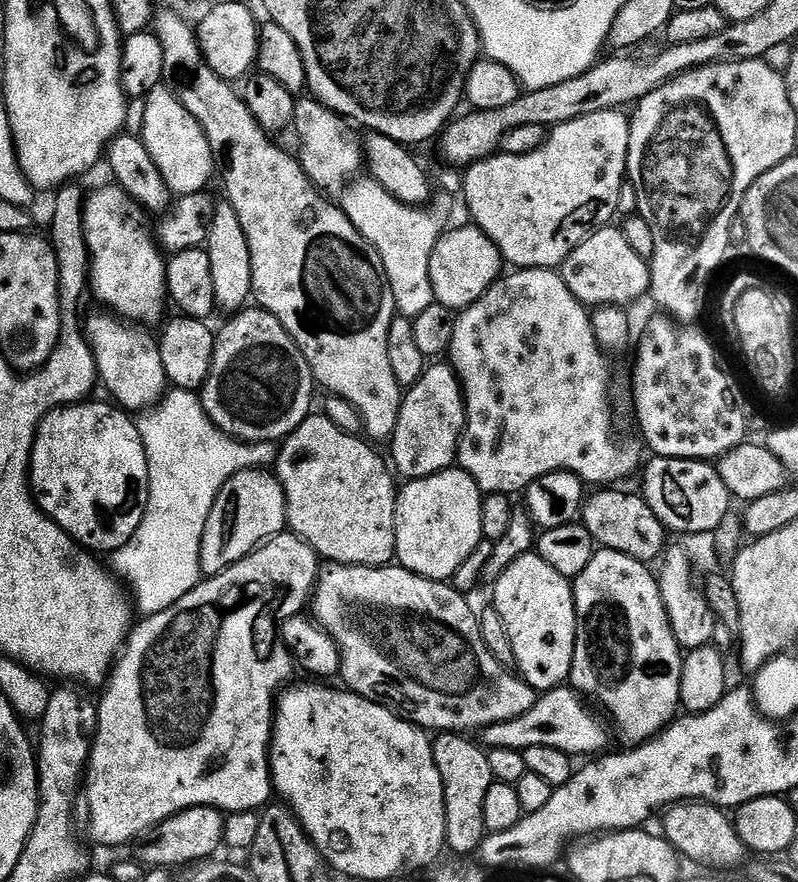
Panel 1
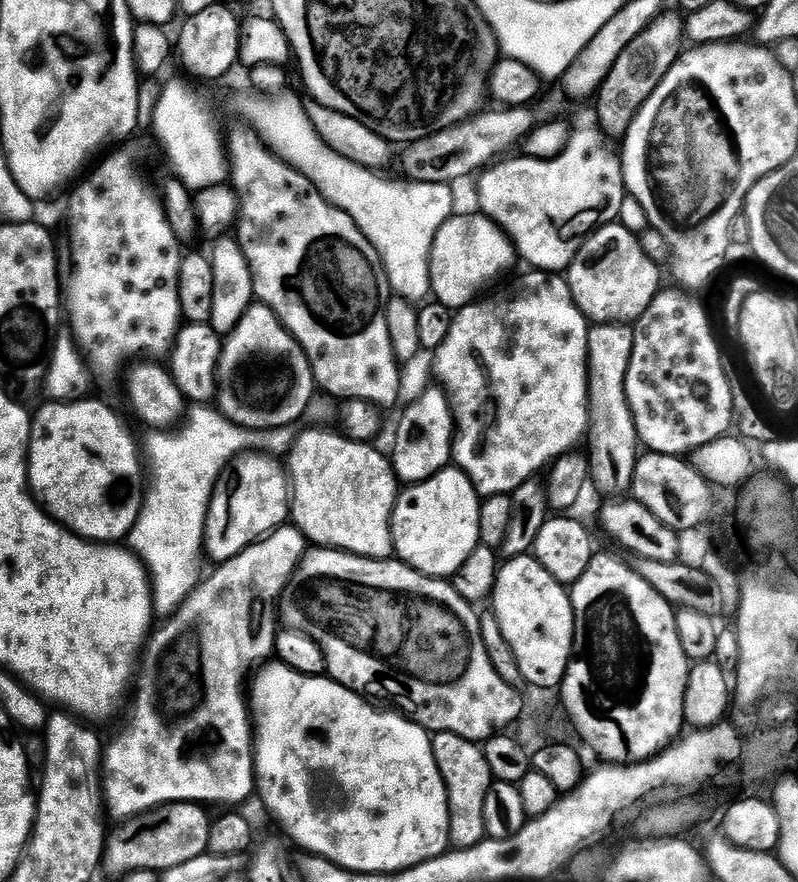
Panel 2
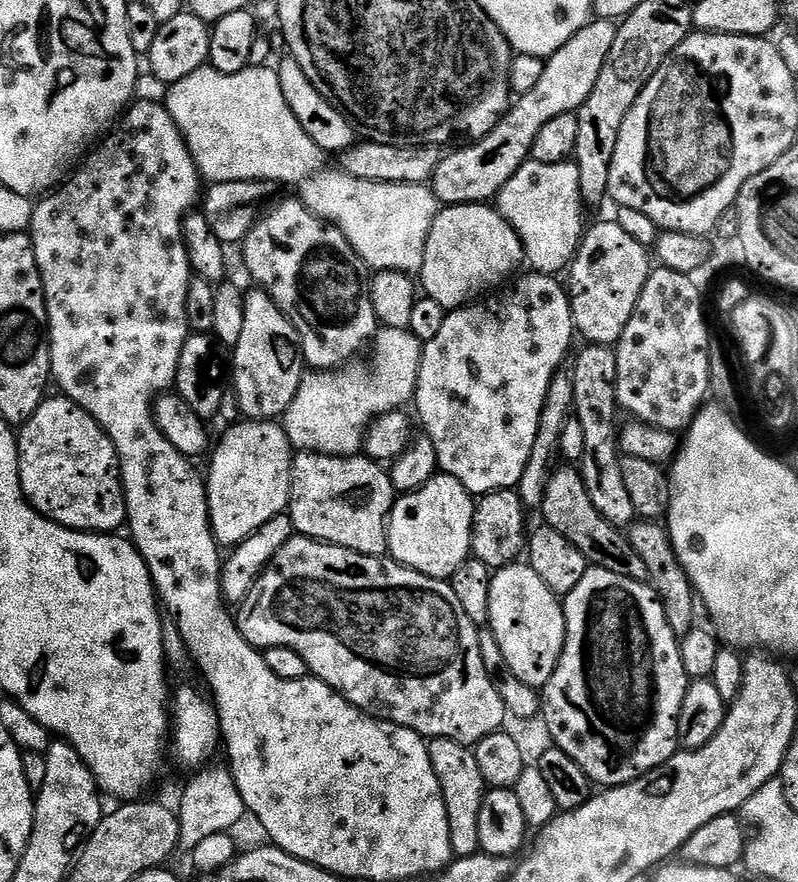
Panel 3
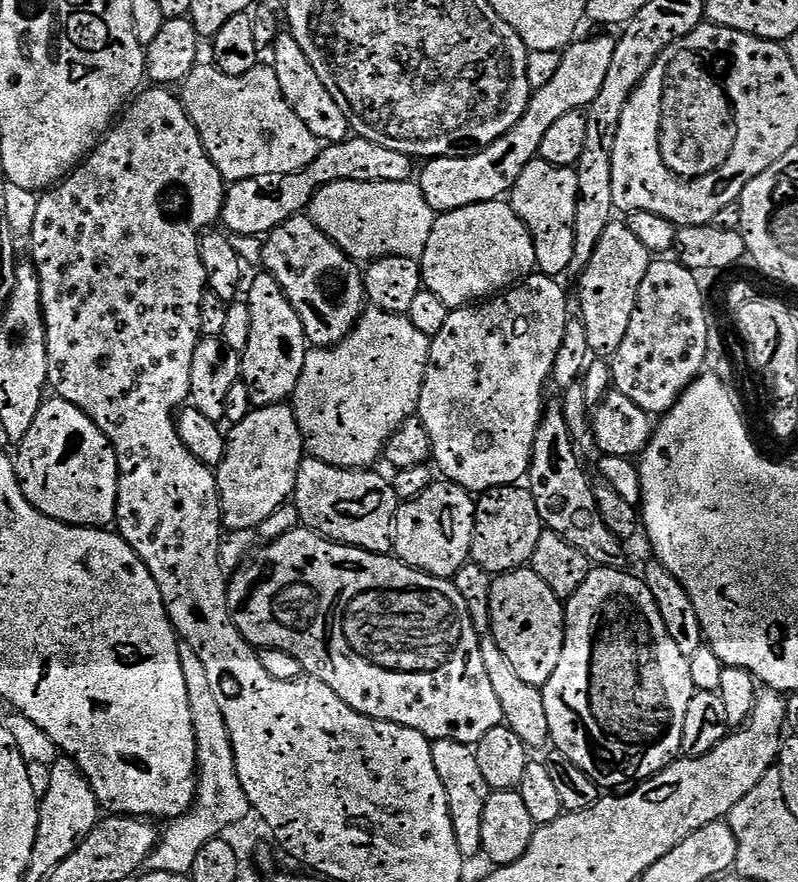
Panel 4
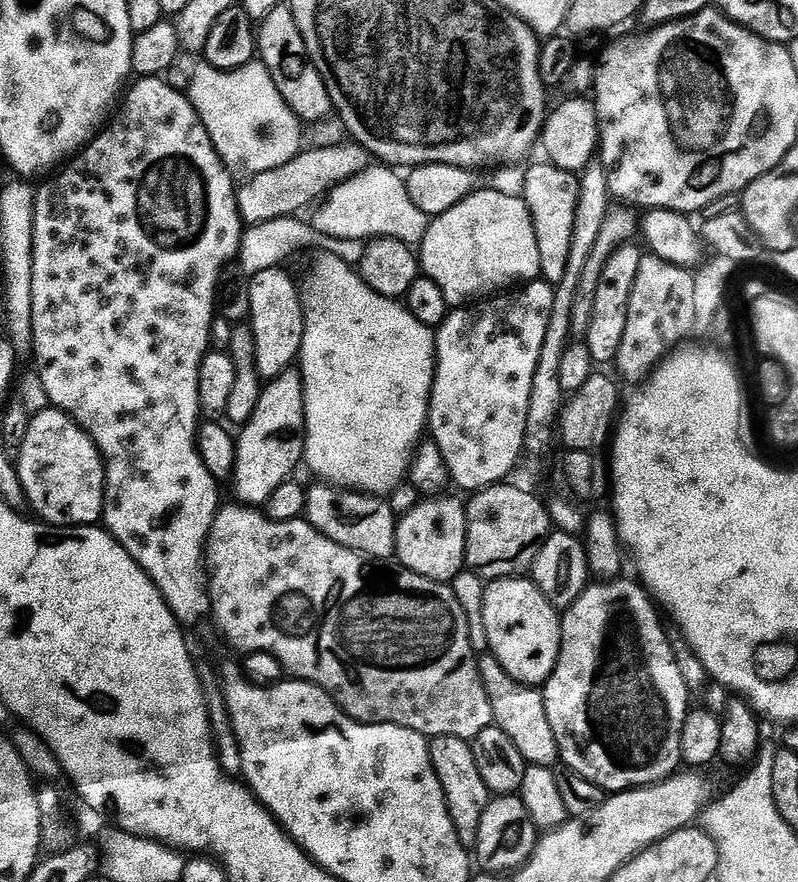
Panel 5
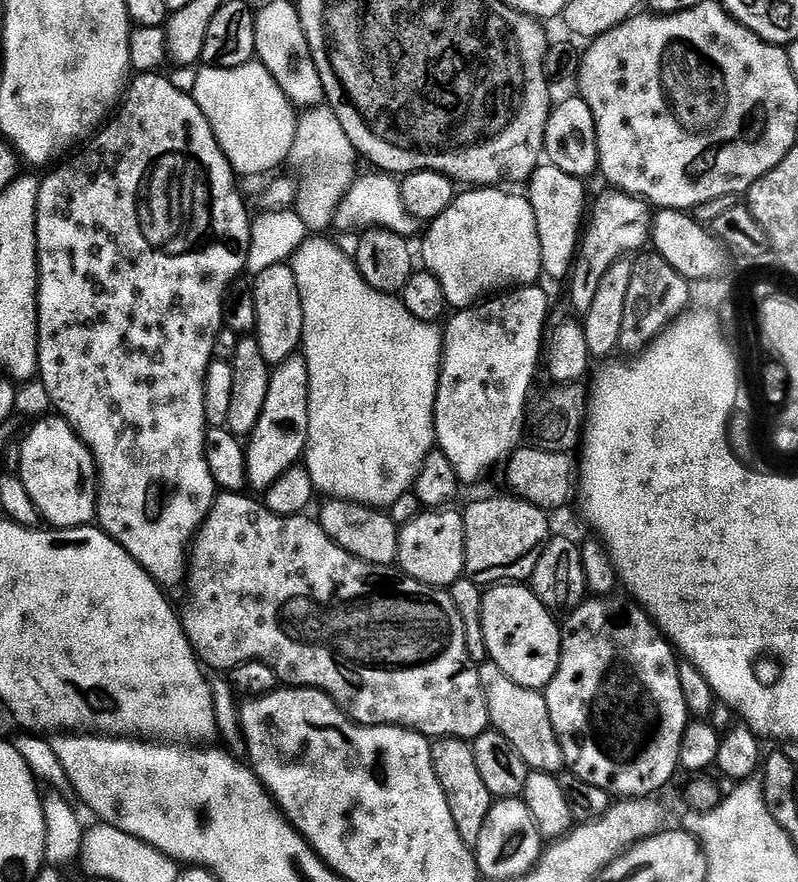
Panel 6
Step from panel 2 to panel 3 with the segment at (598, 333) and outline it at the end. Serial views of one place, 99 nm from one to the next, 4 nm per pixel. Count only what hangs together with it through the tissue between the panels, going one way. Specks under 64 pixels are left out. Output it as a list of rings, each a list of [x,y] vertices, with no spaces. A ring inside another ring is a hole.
[[[588,344],[576,356],[576,368],[571,369],[574,386],[574,418],[582,424],[585,438],[584,459],[578,464],[585,490],[598,513],[606,522],[621,530],[637,519],[638,507],[630,498],[622,478],[621,448],[616,430],[616,375],[618,362],[615,347],[607,344]]]

